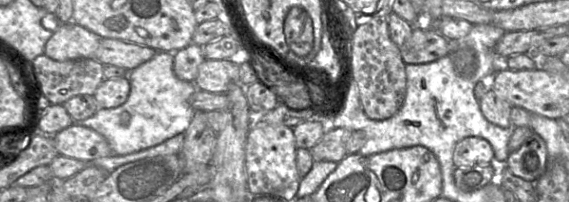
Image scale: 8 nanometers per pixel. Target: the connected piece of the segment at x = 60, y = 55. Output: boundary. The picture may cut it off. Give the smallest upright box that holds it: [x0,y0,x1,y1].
[44,22,101,61]

